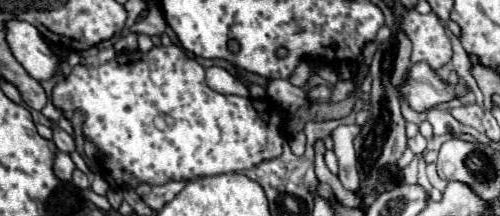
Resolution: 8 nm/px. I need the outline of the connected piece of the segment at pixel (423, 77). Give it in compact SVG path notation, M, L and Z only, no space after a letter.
M425 62L413 64L405 76L405 84L399 88L403 100L415 112L431 110L443 102L451 102L467 94L467 86L457 82L449 84L447 80L439 78L439 74Z

